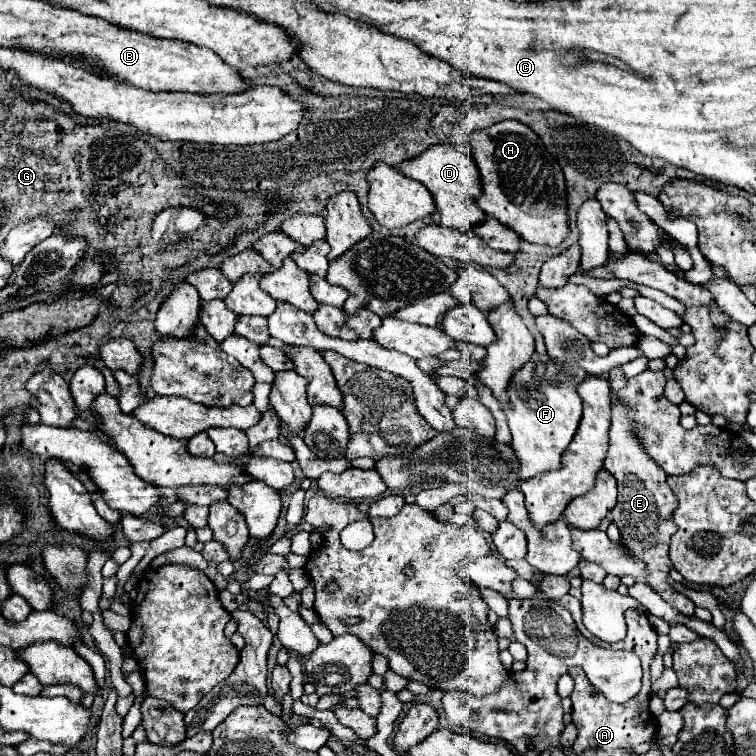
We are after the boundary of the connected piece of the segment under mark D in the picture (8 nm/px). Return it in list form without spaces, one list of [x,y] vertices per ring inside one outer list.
[[[453,145],[429,147],[419,157],[415,157],[407,163],[401,163],[399,171],[405,177],[423,183],[431,191],[435,205],[437,205],[437,211],[441,213],[441,225],[443,227],[473,229],[475,223],[483,223],[485,213],[477,205],[477,197],[483,191],[481,189],[481,175],[479,175],[477,163],[473,161],[473,157],[469,153],[457,151]]]

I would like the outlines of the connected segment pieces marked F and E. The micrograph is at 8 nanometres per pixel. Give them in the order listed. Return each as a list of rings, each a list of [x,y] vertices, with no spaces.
[[[535,353],[513,375],[509,383],[509,403],[501,407],[513,435],[511,447],[521,463],[521,481],[561,467],[561,455],[569,447],[581,421],[581,397],[577,387],[587,377],[589,373],[585,373],[581,367],[559,363],[541,353]]]
[[[613,399],[613,421],[609,431],[609,451],[605,459],[605,469],[617,479],[619,495],[617,505],[613,507],[611,515],[615,525],[621,531],[623,545],[627,547],[629,555],[635,555],[647,565],[647,583],[677,611],[695,611],[695,605],[691,599],[687,599],[683,593],[679,593],[669,581],[669,541],[675,533],[675,523],[671,519],[675,511],[675,495],[667,487],[667,475],[659,469],[659,465],[645,453],[639,439],[633,433],[635,421],[629,419],[629,407],[621,403],[619,399]]]

